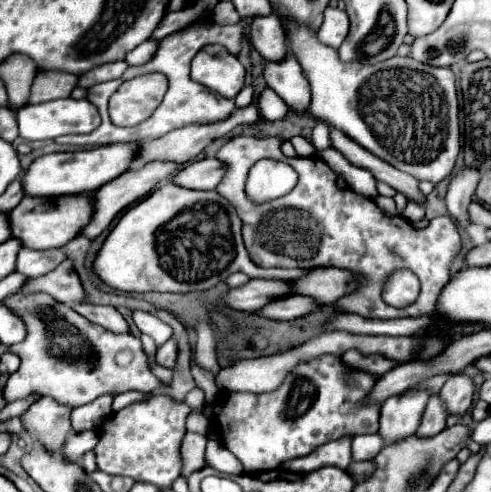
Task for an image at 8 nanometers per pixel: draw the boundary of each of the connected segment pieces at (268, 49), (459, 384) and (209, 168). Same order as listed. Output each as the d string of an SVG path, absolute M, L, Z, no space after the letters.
M271 13L269 17L253 19L251 43L267 61L283 61L289 53L283 25L275 13Z
M455 373L447 379L441 387L439 395L443 397L445 405L449 405L449 413L465 413L473 407L475 399L475 383L465 373Z
M215 157L189 163L175 177L173 183L187 189L215 189L225 175L225 165Z

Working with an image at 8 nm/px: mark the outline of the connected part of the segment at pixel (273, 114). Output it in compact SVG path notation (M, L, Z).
M265 89L261 93L257 107L259 107L261 115L271 122L283 119L289 113L289 107L285 105L285 101L281 101L281 97L277 97L277 93L273 93L273 89Z

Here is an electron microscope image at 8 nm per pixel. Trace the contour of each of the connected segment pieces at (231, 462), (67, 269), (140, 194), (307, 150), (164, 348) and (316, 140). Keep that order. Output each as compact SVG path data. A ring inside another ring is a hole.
M212 439L208 440L205 463L207 466L229 474L241 474L244 472L240 461L222 444Z
M65 259L57 269L51 273L45 273L41 277L29 279L23 287L25 293L33 291L45 291L57 301L63 301L65 305L75 305L79 301L85 301L85 289L81 285L81 279L77 271L73 269L73 261Z
M149 161L149 163L143 163L139 167L133 167L129 171L125 171L123 175L119 175L115 181L109 181L105 183L103 187L99 187L93 195L95 195L95 213L93 213L93 221L83 229L83 235L89 237L89 239L95 239L99 237L109 225L111 221L125 209L129 207L131 203L143 199L147 193L153 191L153 187L157 183L161 183L163 179L167 179L169 175L173 175L181 165L175 163L175 161Z
M293 137L291 143L293 143L293 147L295 147L299 157L313 157L313 155L317 155L317 149L305 137Z
M171 337L167 343L163 343L161 347L157 347L157 355L155 355L157 363L167 367L167 369L173 369L175 363L177 363L177 343L175 339Z
M315 125L315 129L313 129L313 145L319 151L331 147L331 137L329 137L329 127L327 125Z

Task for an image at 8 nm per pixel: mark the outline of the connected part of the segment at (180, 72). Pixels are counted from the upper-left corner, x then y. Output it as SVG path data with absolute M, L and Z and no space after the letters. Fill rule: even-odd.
M243 21L235 23L235 25L217 25L217 23L197 25L197 23L191 23L185 29L167 35L165 39L159 41L159 47L157 47L151 61L147 61L143 65L137 65L137 67L129 67L121 79L99 83L99 85L93 85L93 87L87 89L87 99L97 105L97 109L101 113L101 119L103 119L99 129L95 129L91 135L63 135L63 137L57 137L55 141L63 143L63 145L77 145L77 147L99 147L99 145L111 145L111 143L143 143L143 141L149 141L149 139L163 137L165 133L169 133L173 129L181 129L181 127L185 127L189 123L213 123L213 121L221 121L221 119L229 117L229 113L235 109L235 103L221 97L221 95L217 95L217 93L213 93L213 91L207 91L207 87L191 81L189 67L191 67L191 59L195 57L195 53L201 47L209 45L209 43L221 43L231 53L239 55L241 39L245 35L243 27L245 27ZM147 71L159 71L169 79L169 89L167 89L161 105L157 107L157 111L147 121L143 121L143 123L139 123L135 127L117 127L117 125L113 125L109 121L109 115L107 115L107 101L113 95L115 87L119 87L121 81L133 79L133 77L143 75ZM97 139L101 139L101 141L97 141ZM107 139L113 139L113 141L107 141Z

